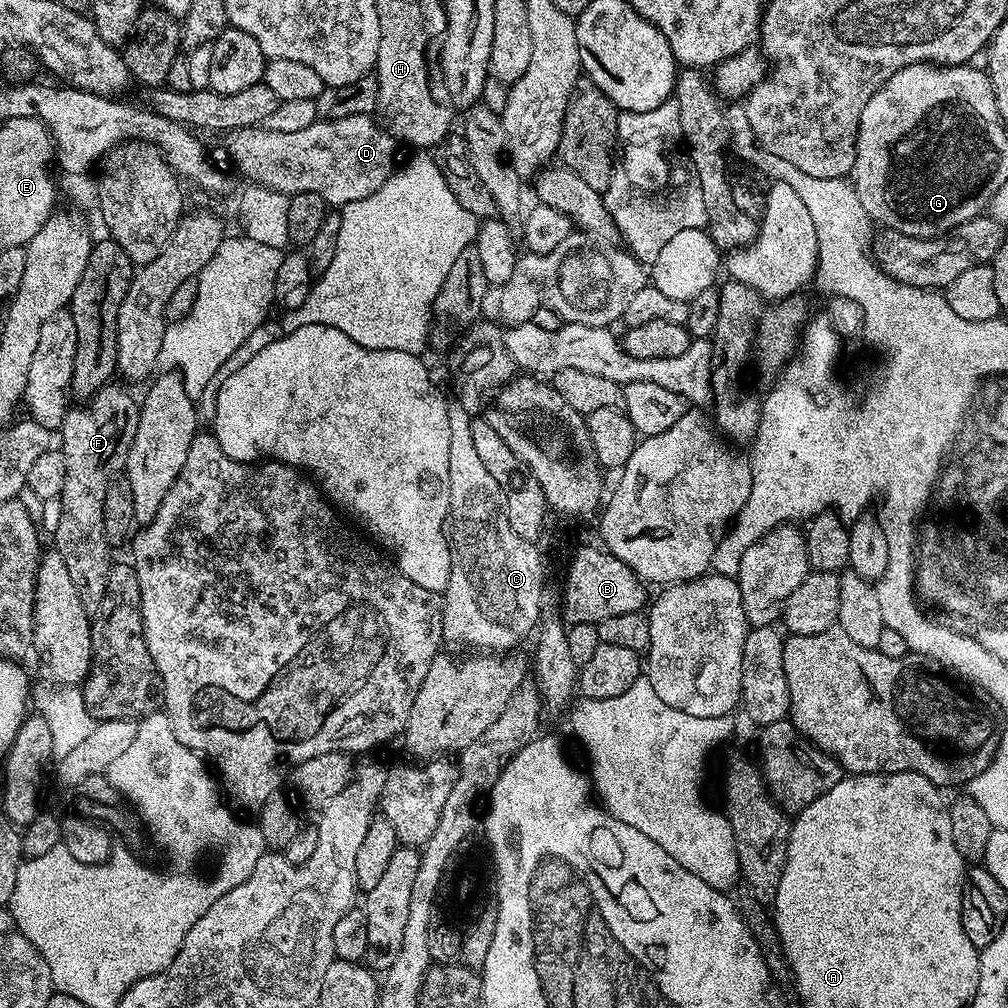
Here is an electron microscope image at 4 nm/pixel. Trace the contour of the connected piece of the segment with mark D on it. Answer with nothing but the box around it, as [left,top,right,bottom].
[227,115,398,206]

